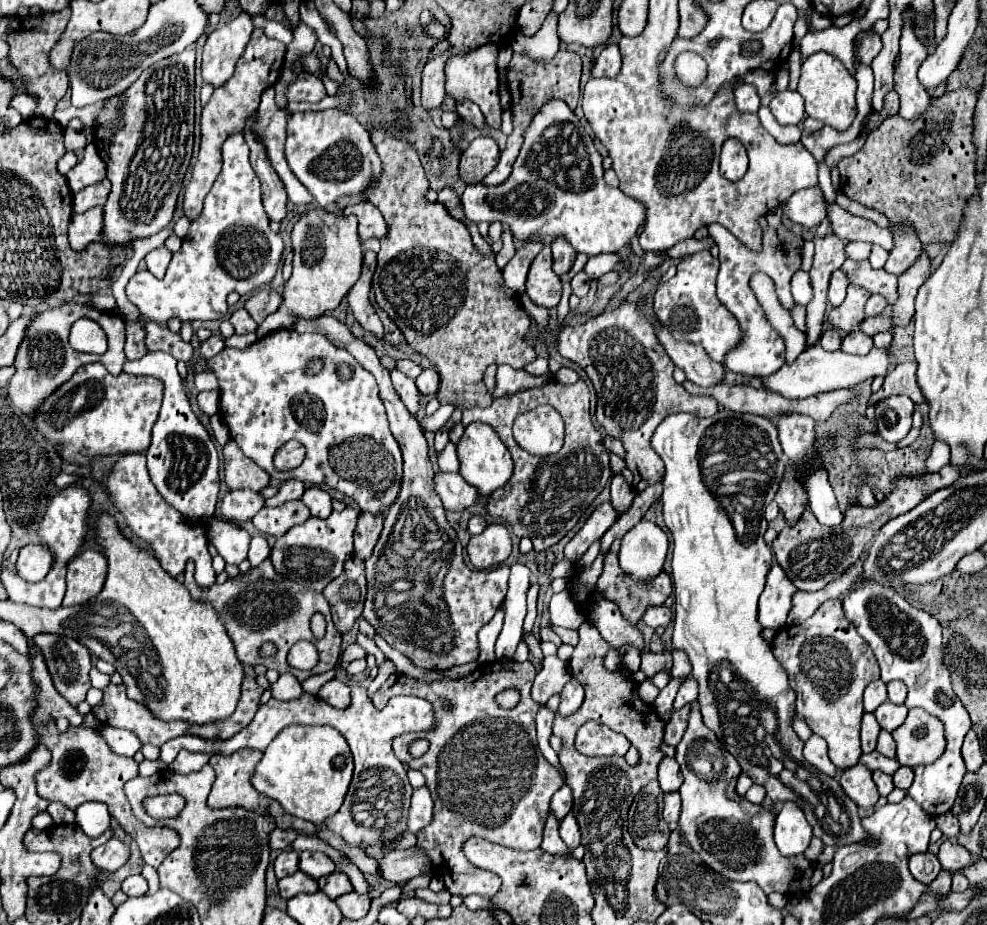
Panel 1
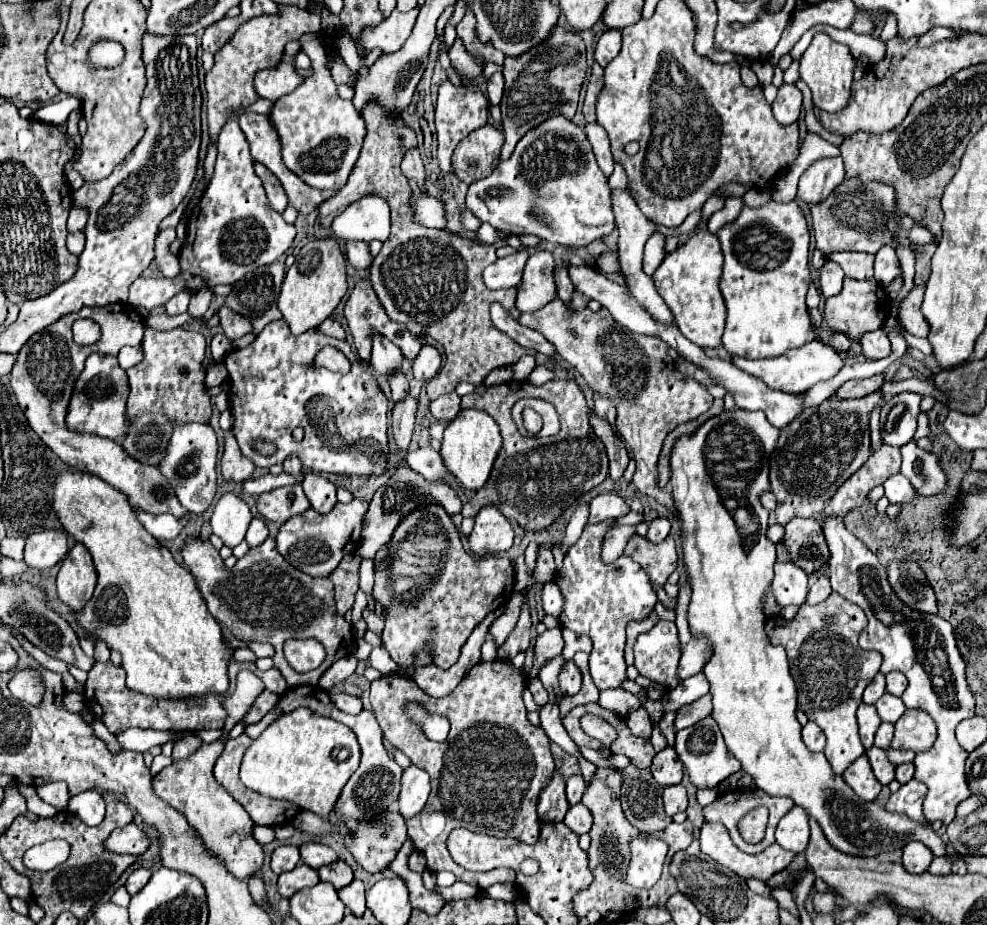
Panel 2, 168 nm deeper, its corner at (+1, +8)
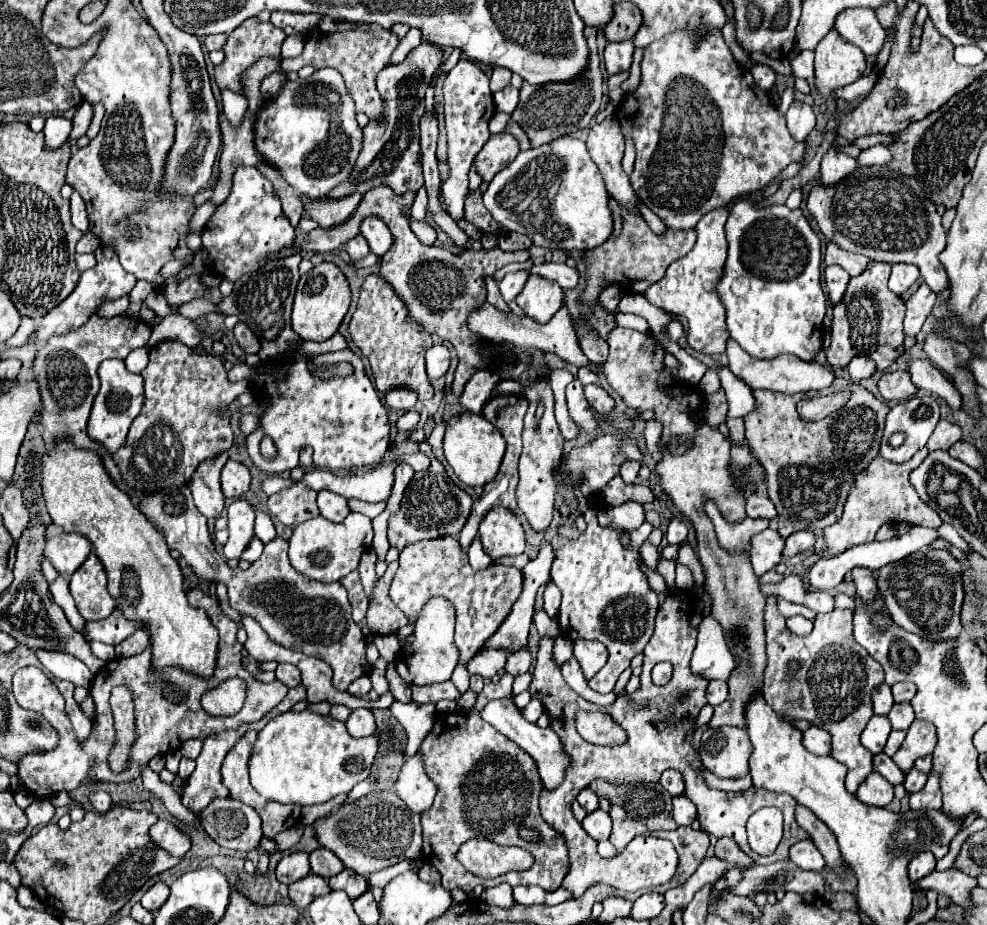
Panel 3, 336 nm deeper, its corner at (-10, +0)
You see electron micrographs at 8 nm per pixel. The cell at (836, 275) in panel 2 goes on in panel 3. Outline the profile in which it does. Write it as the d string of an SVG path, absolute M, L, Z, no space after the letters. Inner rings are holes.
M830 265L830 267L824 269L824 281L826 281L826 287L828 287L830 301L836 305L846 291L850 275L844 269L840 269L838 265Z

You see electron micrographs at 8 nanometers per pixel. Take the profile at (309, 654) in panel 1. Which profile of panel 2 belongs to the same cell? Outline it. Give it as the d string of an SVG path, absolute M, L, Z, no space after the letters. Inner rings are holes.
M289 639L285 641L285 659L295 671L305 673L323 663L325 649L317 639Z

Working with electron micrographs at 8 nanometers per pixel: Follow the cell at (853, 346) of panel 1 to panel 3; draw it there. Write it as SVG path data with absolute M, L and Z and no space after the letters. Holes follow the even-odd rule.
M918 359L918 361L910 361L908 371L912 375L914 385L918 385L920 389L926 389L938 397L942 397L950 409L955 411L960 409L962 405L962 397L956 391L956 387L952 385L952 381L938 369L934 367L928 359Z

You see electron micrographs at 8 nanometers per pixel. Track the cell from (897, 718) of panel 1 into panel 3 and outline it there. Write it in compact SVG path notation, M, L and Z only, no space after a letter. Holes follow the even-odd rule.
M896 703L890 713L888 713L888 719L892 723L892 729L902 729L906 731L912 721L914 721L914 709L910 703Z

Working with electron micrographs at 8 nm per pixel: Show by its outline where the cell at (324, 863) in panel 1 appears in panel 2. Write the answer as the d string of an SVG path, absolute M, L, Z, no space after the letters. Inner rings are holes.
M305 843L299 847L301 851L301 861L313 869L319 869L323 865L329 865L333 861L337 861L337 855L331 847L327 845L319 845L319 843Z

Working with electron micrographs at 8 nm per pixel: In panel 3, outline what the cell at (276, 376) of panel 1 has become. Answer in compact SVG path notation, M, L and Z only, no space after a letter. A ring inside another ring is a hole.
M300 343L292 345L292 349L284 357L270 361L268 365L262 363L256 369L256 375L252 377L254 395L262 401L268 401L268 405L270 405L266 409L266 413L260 417L260 423L262 423L260 429L256 429L254 433L250 433L246 437L246 449L252 457L252 461L266 473L286 473L286 471L292 471L294 467L298 467L300 447L310 445L314 449L314 465L320 469L336 471L336 469L346 469L346 467L376 467L390 447L390 423L388 423L388 409L384 407L378 391L370 383L370 379L364 371L362 359L358 355L354 355L350 349L318 355L312 359L314 365L336 365L340 361L348 361L354 367L354 373L348 377L322 379L322 377L316 377L308 369L308 363L298 355L298 347L300 347ZM280 365L288 365L288 371L282 379L276 379L276 371L280 369ZM262 437L270 437L274 441L274 445L276 445L276 457L274 459L266 459L260 455Z

